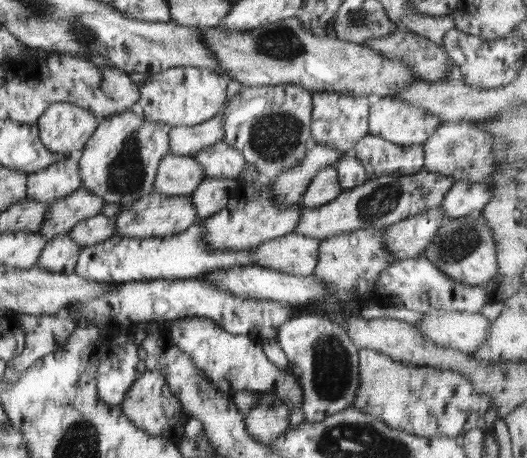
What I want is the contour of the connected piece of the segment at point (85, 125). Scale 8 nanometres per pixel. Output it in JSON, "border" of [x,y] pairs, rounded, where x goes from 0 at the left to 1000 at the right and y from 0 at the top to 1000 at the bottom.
{"border":[[[116,221],[93,231],[66,273],[70,275],[78,310],[93,332],[131,343],[139,330],[154,330],[161,323],[167,303],[180,293],[188,260],[180,258],[176,247],[167,240],[127,221]]]}

